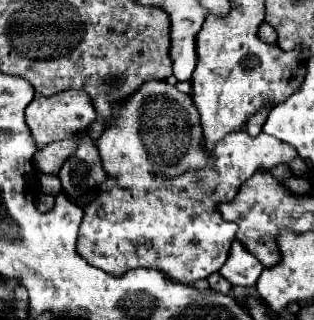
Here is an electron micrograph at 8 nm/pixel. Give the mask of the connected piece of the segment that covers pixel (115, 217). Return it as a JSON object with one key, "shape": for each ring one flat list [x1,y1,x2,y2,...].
{"shape":[[151,81,143,87,139,87,137,93,133,93,127,101,115,105,115,121,111,125,107,125,105,133,99,137,97,141,97,147,99,147,99,157,101,157,101,163,103,163,103,169,107,173,107,181,103,181,99,185,99,197,93,199,89,205,85,205,83,209,83,221,81,221,81,229,79,229,79,239,77,239,77,253,93,267,99,267,111,275,123,275,131,269,139,269,139,267,145,267,145,269,159,269,163,271,171,281,177,281,177,283,183,283,183,285,191,285,195,283,197,279,207,279,211,273,219,271,223,267,223,263,227,261,227,255,229,255,229,247,235,239,235,233,237,233,237,225,235,223,227,223,221,219,221,215,215,211,215,207,223,201,231,201,239,187,257,171,257,169,271,169,279,163,289,163,291,159,297,157,297,149,293,149,289,143,283,143,267,133,259,133,257,137,251,137,247,131,239,131,239,133,231,133,227,135,223,141,217,143,215,151,207,153,203,151,203,135,201,135,201,125,199,125,199,113,191,101,191,97,187,93,181,93,177,91,175,85,169,85,165,81]]}

